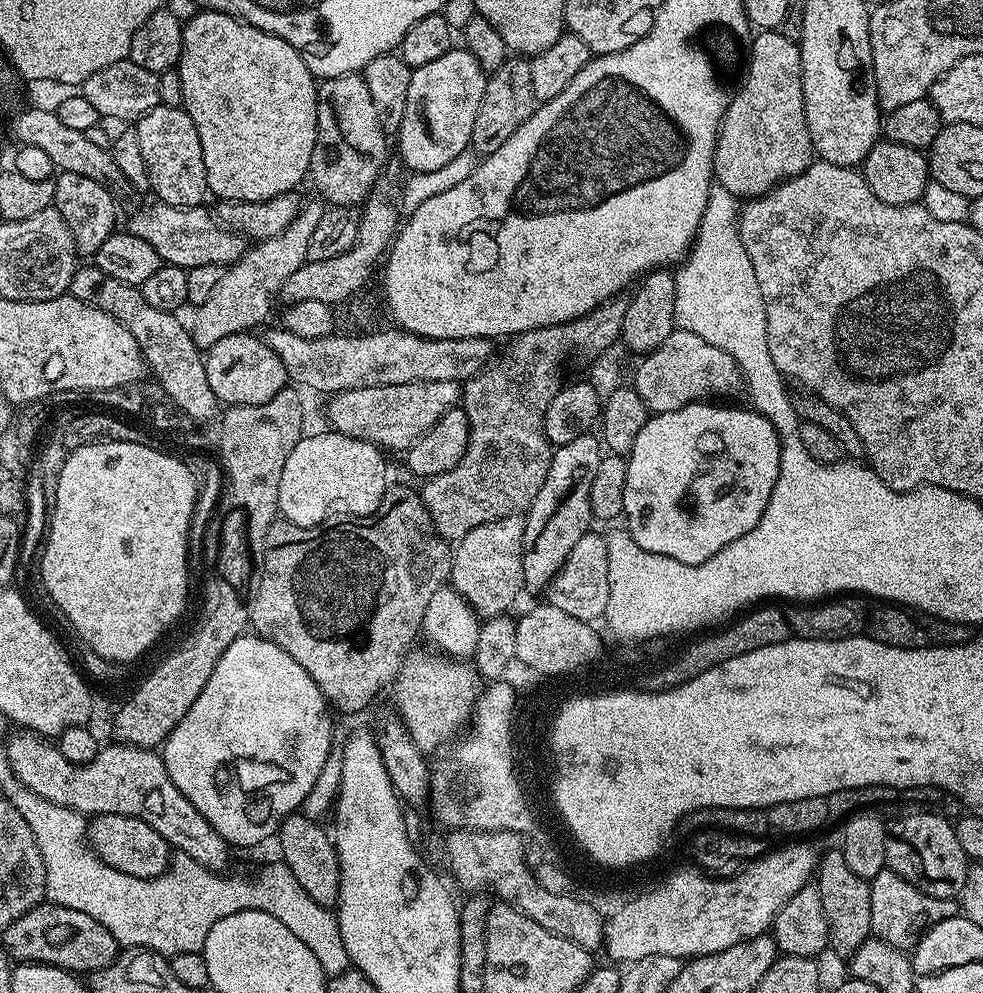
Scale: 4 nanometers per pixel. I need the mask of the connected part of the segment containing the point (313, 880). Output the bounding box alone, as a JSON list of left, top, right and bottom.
[278,810,340,906]

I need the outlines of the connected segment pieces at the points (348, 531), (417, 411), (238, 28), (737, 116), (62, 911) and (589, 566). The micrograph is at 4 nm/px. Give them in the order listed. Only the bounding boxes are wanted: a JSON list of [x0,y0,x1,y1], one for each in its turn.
[[248,483,453,713],[328,382,462,453],[178,10,317,204],[712,30,814,198],[2,902,118,974],[546,530,610,622]]

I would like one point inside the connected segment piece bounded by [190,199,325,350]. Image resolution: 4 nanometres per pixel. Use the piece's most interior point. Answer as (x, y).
(243, 300)

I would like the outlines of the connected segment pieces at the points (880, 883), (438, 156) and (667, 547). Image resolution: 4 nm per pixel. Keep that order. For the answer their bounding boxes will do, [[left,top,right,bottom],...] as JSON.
[[870,868,957,950],[398,46,488,173],[623,402,780,564]]

